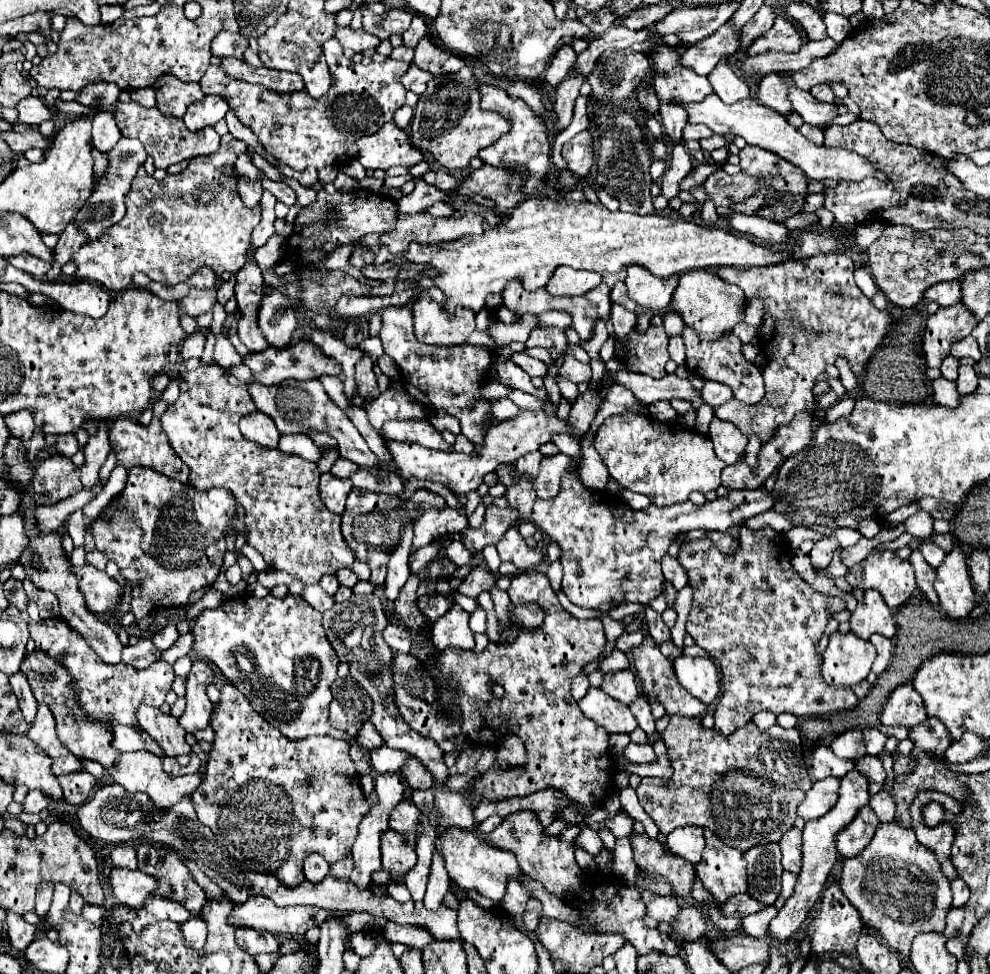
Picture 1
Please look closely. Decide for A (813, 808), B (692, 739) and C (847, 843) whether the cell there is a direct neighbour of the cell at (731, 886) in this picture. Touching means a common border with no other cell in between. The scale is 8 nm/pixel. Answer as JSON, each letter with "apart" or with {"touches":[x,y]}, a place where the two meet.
{"A":"apart","B":{"touches":[723,841]},"C":"apart"}

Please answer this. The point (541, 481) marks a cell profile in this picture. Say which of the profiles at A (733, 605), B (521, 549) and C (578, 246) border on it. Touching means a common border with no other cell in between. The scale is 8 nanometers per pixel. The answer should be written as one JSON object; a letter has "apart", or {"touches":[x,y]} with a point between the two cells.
{"A":"apart","B":"apart","C":"apart"}

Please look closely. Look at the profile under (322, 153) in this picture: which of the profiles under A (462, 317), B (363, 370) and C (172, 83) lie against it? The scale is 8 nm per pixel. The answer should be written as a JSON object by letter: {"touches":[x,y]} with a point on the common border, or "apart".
{"A":"apart","B":"apart","C":{"touches":[201,87]}}

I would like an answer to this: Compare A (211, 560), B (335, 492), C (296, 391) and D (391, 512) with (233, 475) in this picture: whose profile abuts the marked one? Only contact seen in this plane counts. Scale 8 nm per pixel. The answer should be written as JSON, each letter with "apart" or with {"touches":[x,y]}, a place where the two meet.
{"A":{"touches":[215,487]},"B":{"touches":[323,501]},"C":{"touches":[251,397]},"D":{"touches":[352,550]}}

